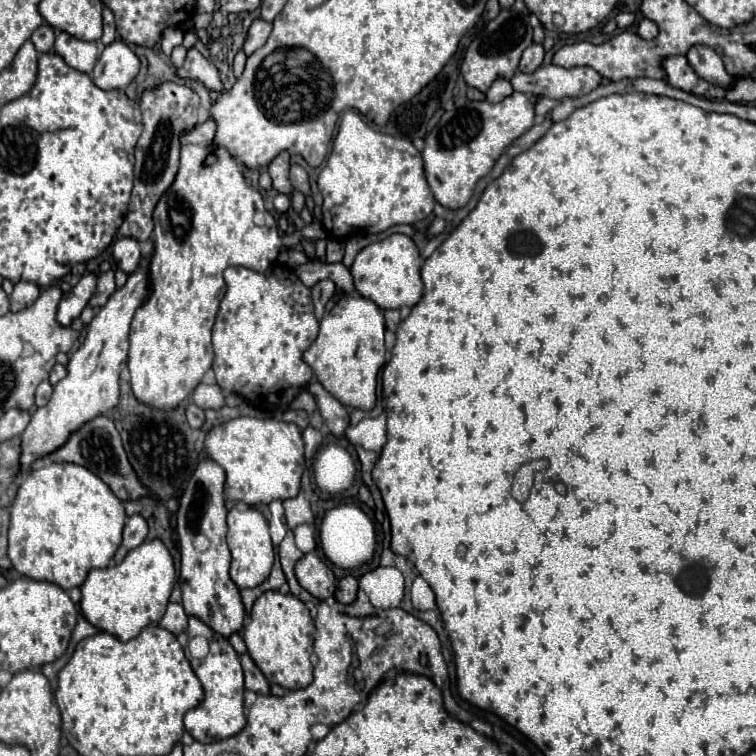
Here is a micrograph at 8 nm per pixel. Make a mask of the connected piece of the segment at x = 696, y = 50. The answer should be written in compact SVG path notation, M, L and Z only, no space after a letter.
M693 45L687 51L685 57L687 57L687 63L691 65L691 69L699 77L703 77L705 81L721 85L721 87L733 87L735 77L731 77L725 71L721 57L711 47L707 47L707 45Z

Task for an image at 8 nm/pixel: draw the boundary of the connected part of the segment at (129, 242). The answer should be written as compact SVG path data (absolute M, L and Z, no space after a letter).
M123 237L117 239L113 245L113 259L119 265L121 271L125 273L133 273L141 261L141 253L139 253L139 243L133 237Z

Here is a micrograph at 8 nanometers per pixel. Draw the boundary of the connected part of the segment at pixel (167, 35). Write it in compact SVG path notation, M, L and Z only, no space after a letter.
M168 27L162 32L160 46L167 56L170 56L174 47L183 42L184 32L177 27Z

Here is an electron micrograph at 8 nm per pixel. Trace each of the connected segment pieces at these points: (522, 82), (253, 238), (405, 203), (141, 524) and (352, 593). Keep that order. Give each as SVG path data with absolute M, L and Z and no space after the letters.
M547 65L539 67L535 73L517 71L511 79L515 91L527 95L545 95L551 99L567 99L567 97L583 97L589 91L597 89L603 77L591 67L559 67Z
M205 121L191 133L181 137L181 165L179 173L161 197L153 211L153 257L151 257L151 295L149 301L137 309L131 323L129 337L129 359L127 367L131 373L131 389L139 403L145 403L159 411L175 409L189 393L195 391L201 377L213 363L211 327L219 303L223 299L225 281L223 271L227 267L247 267L257 273L265 273L267 267L277 259L281 239L275 219L265 211L263 197L259 191L249 189L237 161L221 147L217 149L217 163L203 167L205 157L211 153L211 141L215 135L215 123Z
M345 111L339 133L333 143L333 151L327 159L325 169L319 173L317 185L323 193L323 227L335 239L347 237L347 227L365 229L369 233L381 233L399 223L417 223L431 215L435 197L423 175L421 153L411 141L403 137L393 137L369 127L355 111Z
M141 515L129 517L127 523L125 523L125 529L123 529L123 543L119 545L119 549L117 549L115 557L113 557L115 563L121 563L123 557L125 557L131 549L139 547L139 545L145 541L145 537L147 537L147 523L145 523L145 519L143 519Z
M345 575L345 577L339 581L333 597L335 597L339 603L353 603L355 597L357 597L357 591L359 591L357 579L351 577L351 575Z

